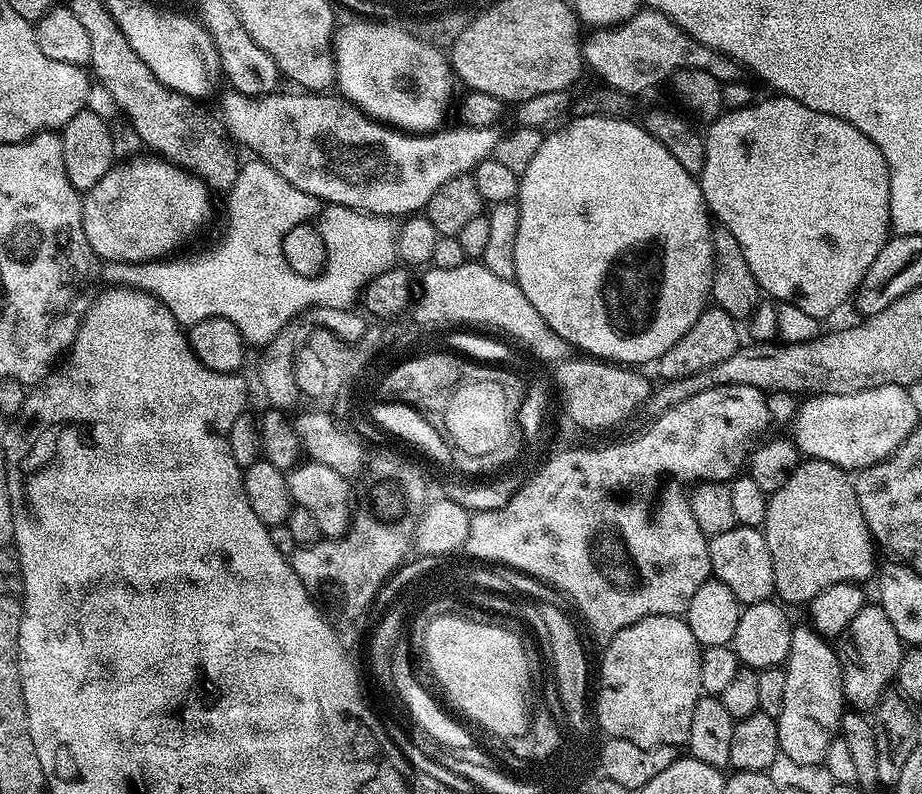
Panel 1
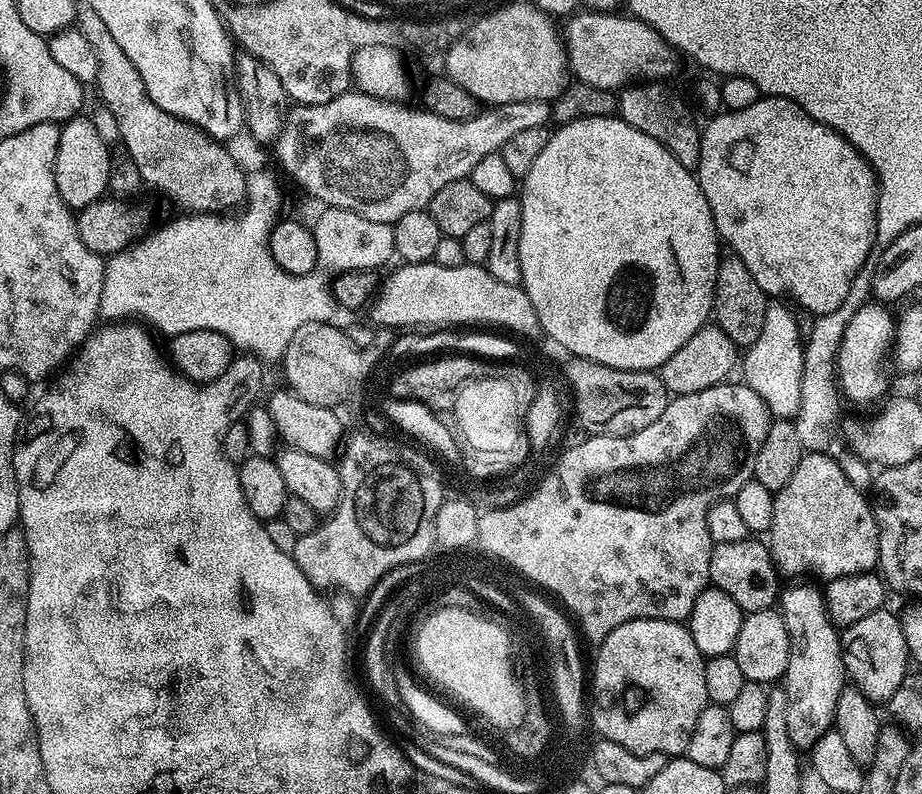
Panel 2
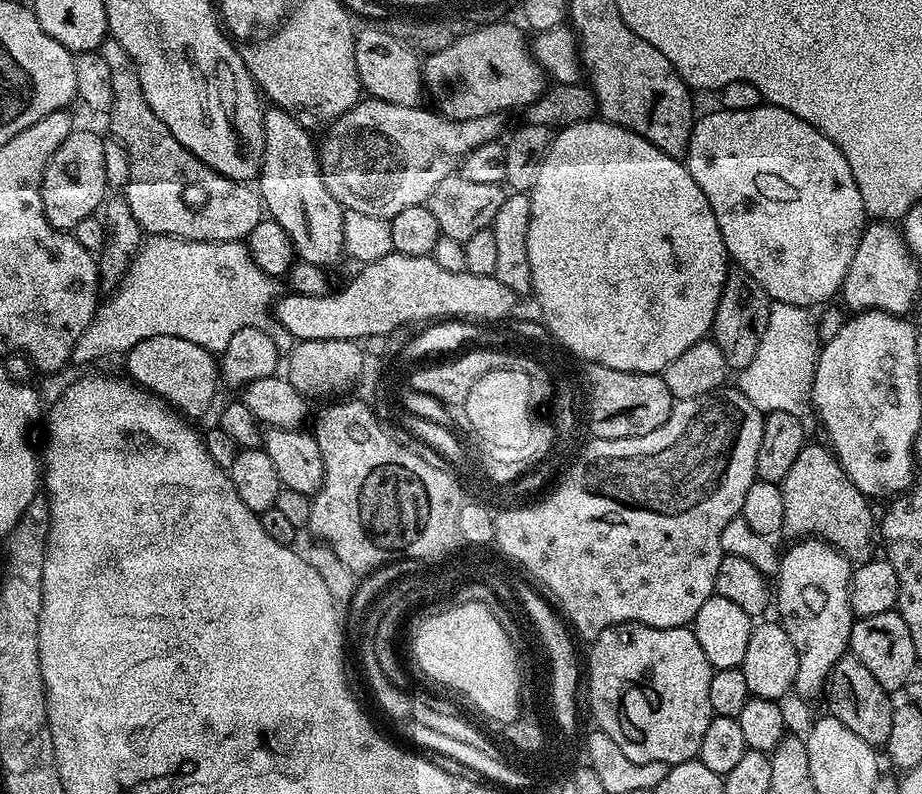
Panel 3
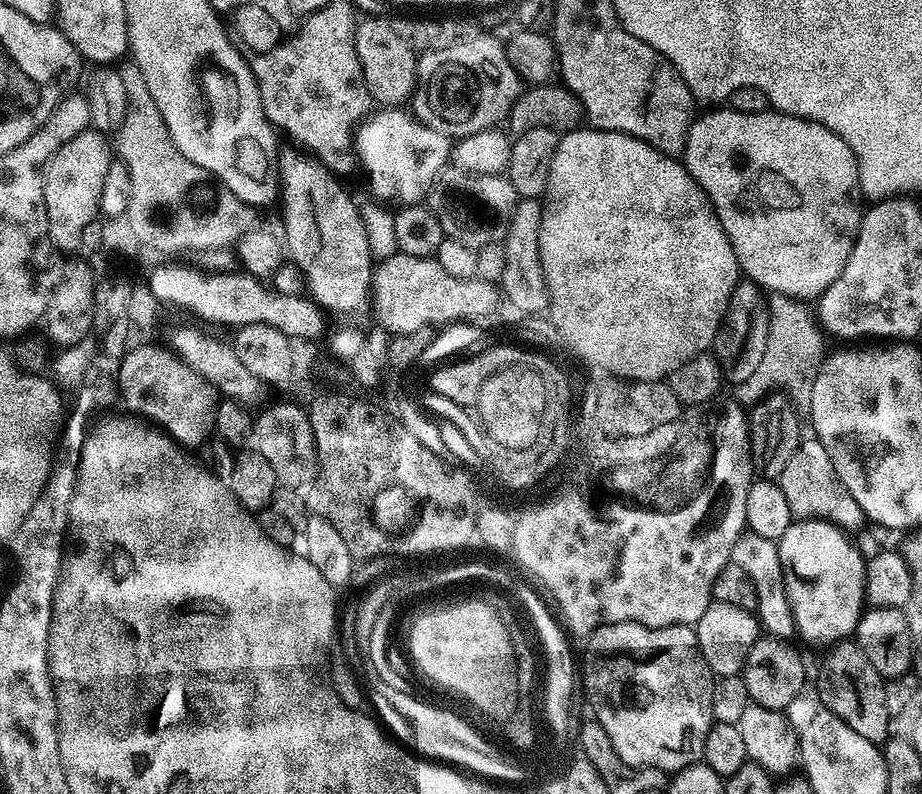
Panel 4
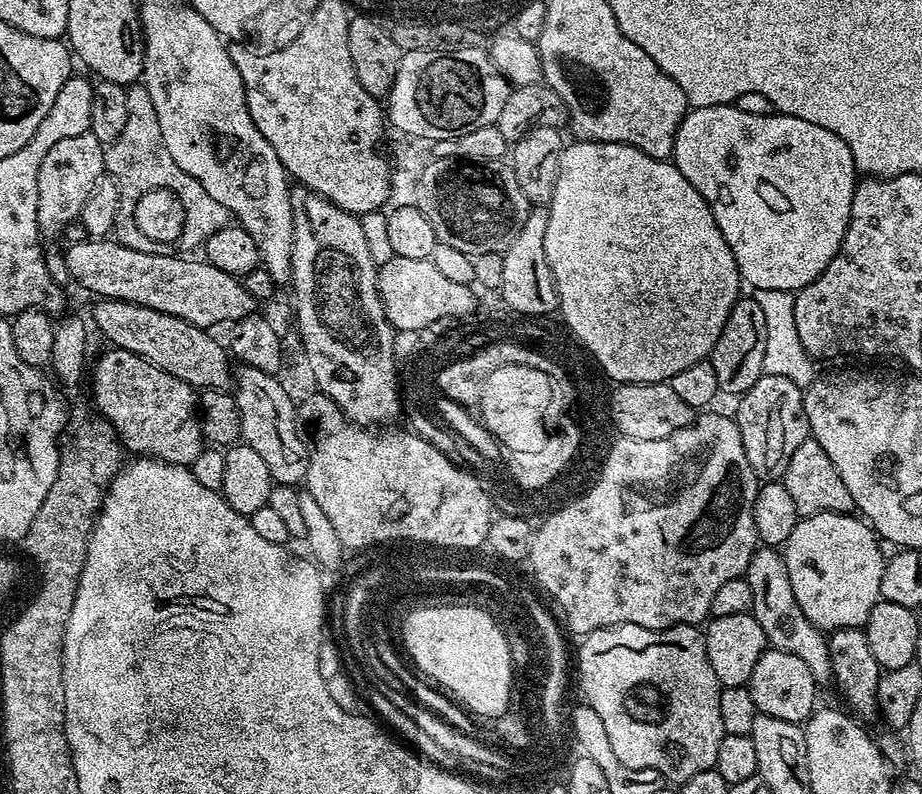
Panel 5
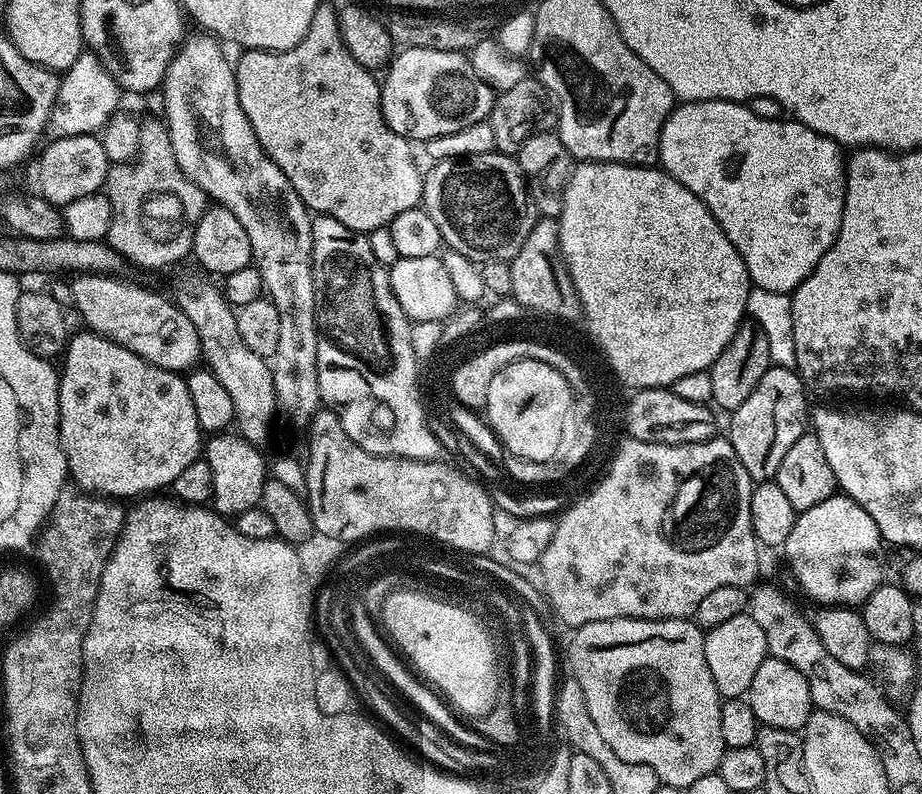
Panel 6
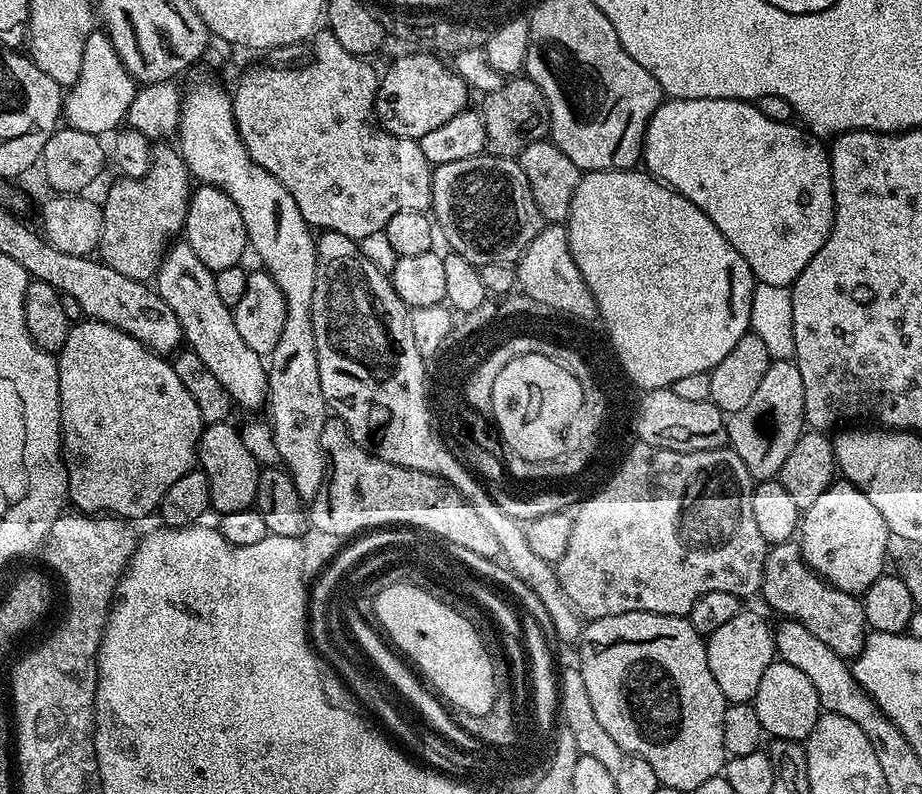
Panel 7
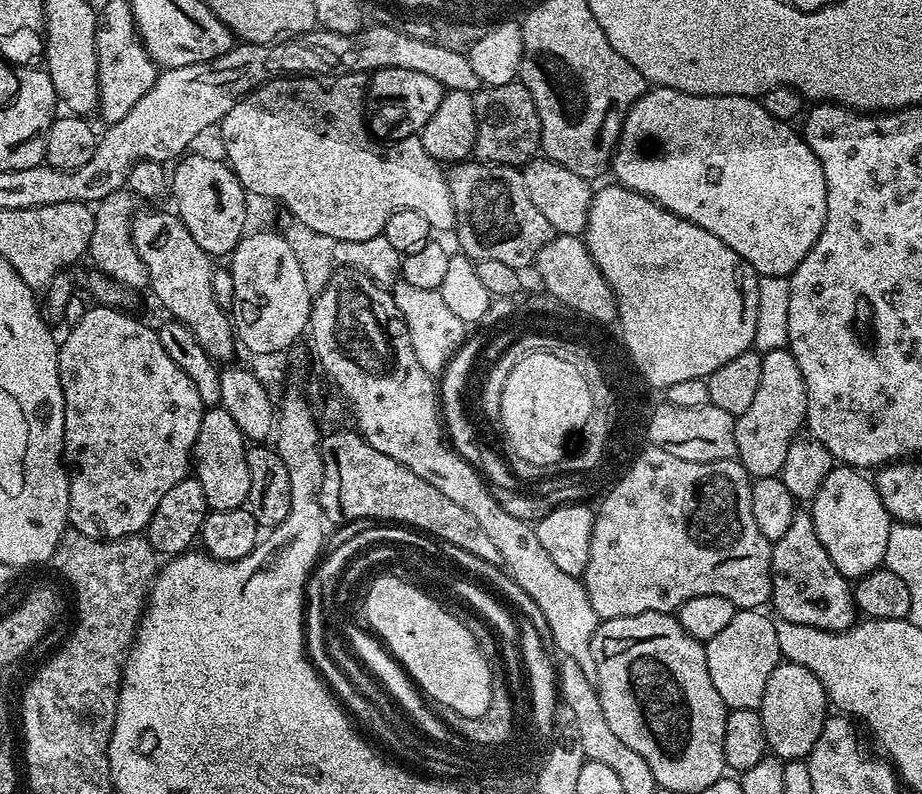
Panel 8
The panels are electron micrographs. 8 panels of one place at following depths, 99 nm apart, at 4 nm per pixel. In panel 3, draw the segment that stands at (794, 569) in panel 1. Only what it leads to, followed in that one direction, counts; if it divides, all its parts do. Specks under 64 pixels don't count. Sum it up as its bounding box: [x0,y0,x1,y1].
[780,443,878,562]

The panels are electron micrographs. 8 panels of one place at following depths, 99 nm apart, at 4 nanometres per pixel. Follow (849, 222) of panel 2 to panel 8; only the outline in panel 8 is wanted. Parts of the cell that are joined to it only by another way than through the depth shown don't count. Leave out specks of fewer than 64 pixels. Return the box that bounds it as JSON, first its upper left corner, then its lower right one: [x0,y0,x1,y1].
[610,86,826,277]

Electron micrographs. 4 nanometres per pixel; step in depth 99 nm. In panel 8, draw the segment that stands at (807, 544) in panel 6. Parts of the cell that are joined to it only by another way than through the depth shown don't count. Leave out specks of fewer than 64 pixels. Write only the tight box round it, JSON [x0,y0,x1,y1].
[810,467,894,582]

